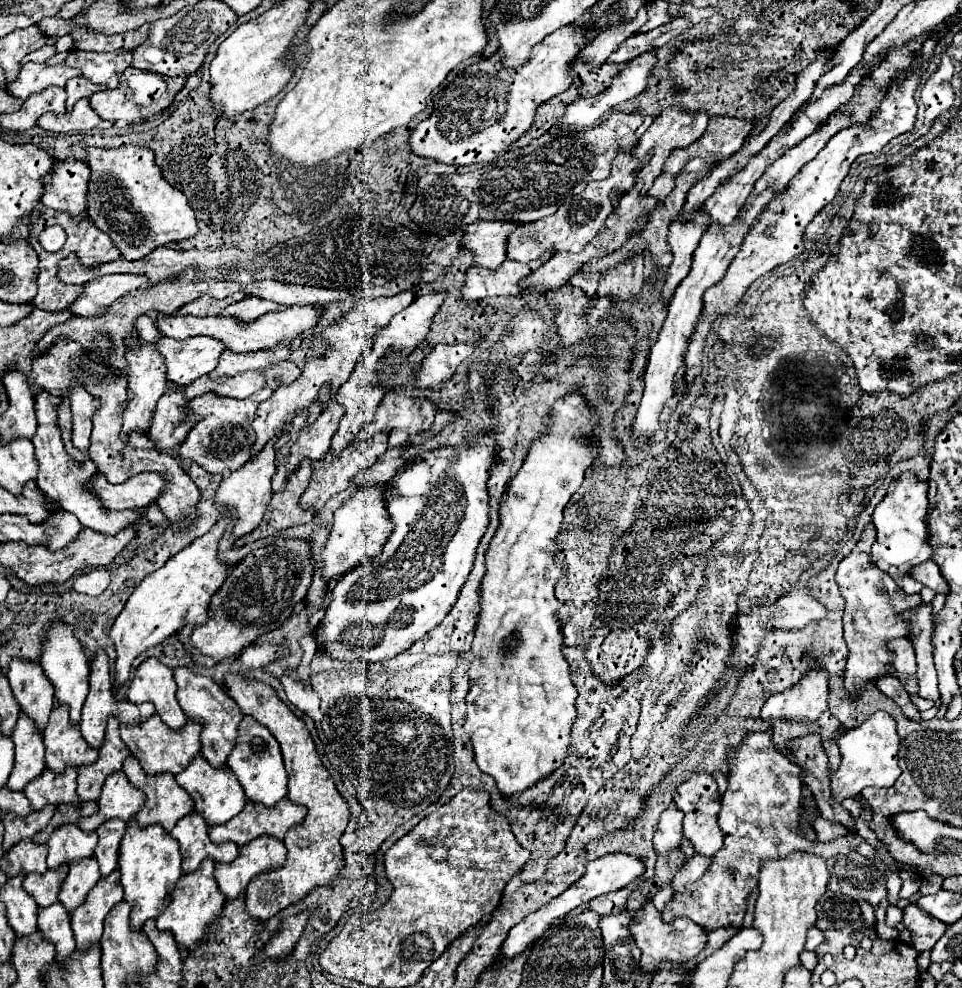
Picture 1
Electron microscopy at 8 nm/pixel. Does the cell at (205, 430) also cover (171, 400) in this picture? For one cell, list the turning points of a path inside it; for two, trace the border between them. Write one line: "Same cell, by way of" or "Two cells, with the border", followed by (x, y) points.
Two cells, with the border (177, 448), (186, 440), (188, 433), (195, 427), (195, 424), (200, 420), (199, 415), (194, 415), (193, 412), (189, 412), (190, 400)

